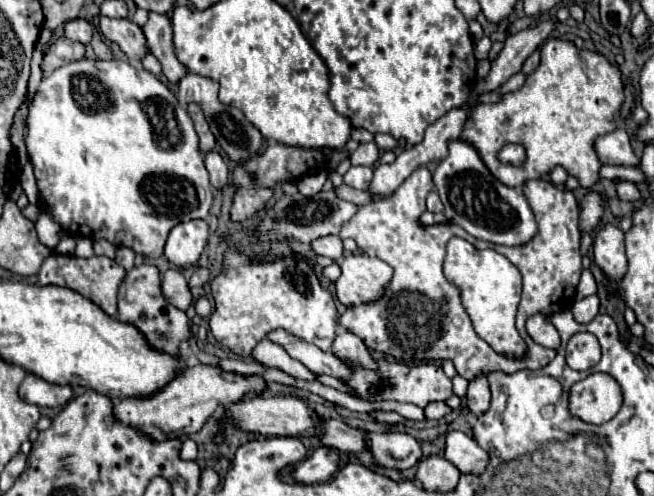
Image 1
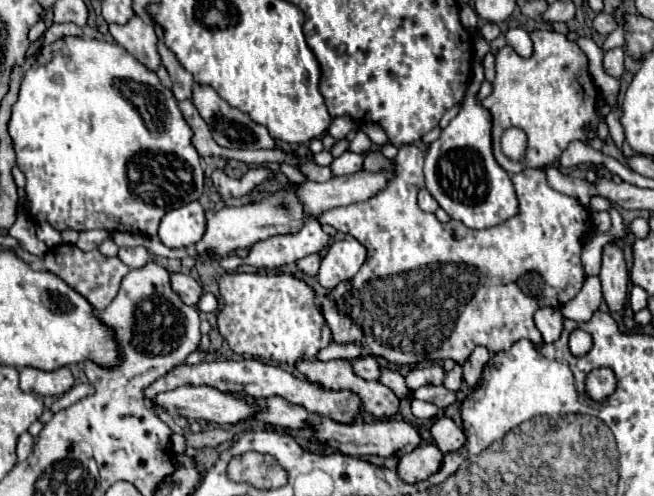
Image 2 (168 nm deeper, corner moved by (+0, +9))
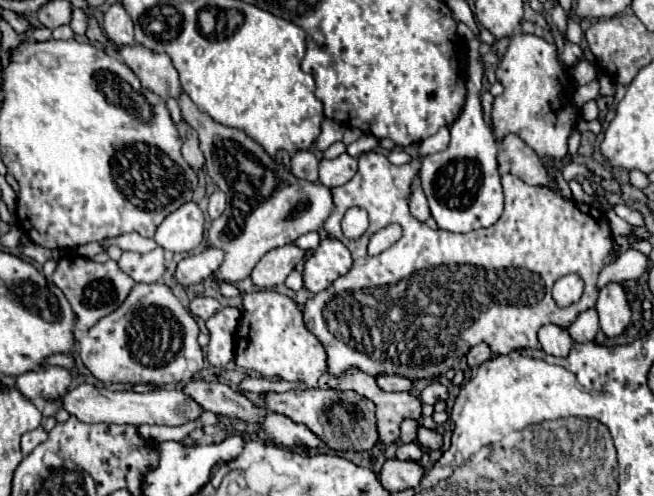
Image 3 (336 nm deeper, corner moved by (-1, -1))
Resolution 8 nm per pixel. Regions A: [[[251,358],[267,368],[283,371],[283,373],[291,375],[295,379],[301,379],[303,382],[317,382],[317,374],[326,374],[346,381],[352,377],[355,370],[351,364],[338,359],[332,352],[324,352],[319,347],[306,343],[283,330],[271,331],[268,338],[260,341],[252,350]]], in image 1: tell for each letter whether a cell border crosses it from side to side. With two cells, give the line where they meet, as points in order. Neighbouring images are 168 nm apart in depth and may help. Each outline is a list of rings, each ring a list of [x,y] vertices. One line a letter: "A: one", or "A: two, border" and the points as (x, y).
A: two, border (268, 339), (277, 342), (291, 356), (297, 358), (316, 374)

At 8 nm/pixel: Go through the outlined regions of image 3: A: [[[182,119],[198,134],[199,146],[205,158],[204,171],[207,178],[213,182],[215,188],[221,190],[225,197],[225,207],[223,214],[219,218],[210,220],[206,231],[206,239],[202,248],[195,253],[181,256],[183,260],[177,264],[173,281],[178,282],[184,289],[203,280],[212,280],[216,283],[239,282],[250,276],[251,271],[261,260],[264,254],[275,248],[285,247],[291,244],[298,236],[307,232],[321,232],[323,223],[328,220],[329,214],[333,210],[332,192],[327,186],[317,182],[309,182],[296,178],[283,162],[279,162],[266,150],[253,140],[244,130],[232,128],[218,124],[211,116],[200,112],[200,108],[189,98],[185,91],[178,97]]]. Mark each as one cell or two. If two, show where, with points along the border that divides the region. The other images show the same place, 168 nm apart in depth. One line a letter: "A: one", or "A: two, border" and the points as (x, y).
A: two, border (203, 246), (219, 248), (223, 253), (222, 262), (210, 275), (210, 279)

